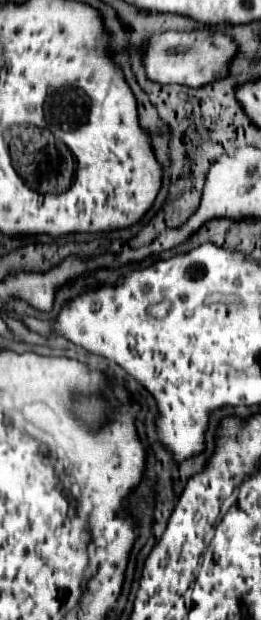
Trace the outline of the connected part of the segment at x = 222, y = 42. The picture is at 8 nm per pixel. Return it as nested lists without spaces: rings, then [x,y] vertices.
[[[167,31],[163,35],[153,35],[149,39],[149,45],[145,49],[145,69],[151,81],[203,87],[205,83],[223,77],[227,73],[233,55],[235,55],[235,43],[225,35],[207,35],[205,31],[193,31],[193,33]]]

